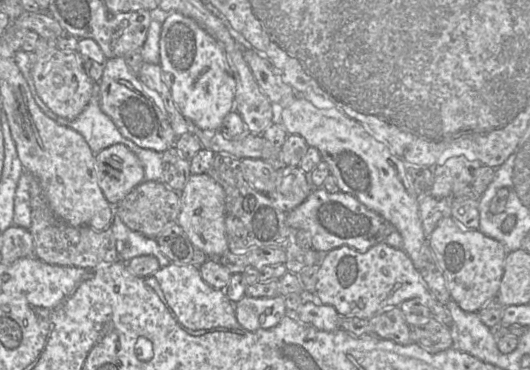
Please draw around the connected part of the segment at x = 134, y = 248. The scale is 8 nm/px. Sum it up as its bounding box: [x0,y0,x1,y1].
[110,213,171,268]

